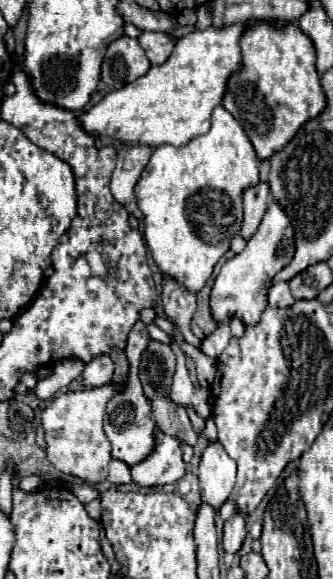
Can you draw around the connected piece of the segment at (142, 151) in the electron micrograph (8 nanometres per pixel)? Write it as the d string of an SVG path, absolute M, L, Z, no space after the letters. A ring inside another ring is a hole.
M124 146L124 150L118 152L118 162L112 174L112 196L116 202L120 202L132 216L142 220L142 212L136 204L134 188L138 184L138 178L142 170L146 168L146 162L150 160L152 148L150 146Z

